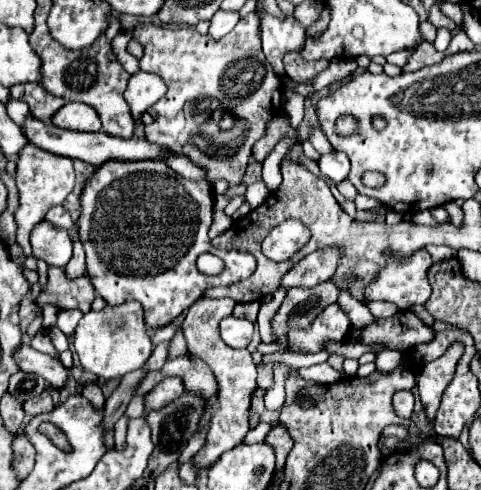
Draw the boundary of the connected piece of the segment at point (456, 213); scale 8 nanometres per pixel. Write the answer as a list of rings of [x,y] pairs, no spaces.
[[[450,201],[447,203],[448,204],[446,204],[445,208],[449,214],[451,223],[455,226],[460,226],[460,224],[462,224],[462,220],[464,217],[462,208],[455,204],[455,201]]]

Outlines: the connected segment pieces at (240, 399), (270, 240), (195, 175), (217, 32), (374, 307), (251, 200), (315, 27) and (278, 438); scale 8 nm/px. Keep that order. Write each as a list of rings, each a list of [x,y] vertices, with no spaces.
[[[200,298],[198,302],[194,302],[190,306],[186,320],[184,320],[184,326],[182,326],[184,338],[188,342],[188,350],[196,358],[204,360],[212,368],[212,372],[218,380],[218,408],[214,408],[214,412],[212,412],[208,440],[206,440],[206,446],[194,456],[198,468],[210,466],[210,462],[218,460],[222,452],[238,446],[244,440],[246,432],[250,430],[248,416],[250,416],[250,402],[252,402],[252,396],[256,390],[256,366],[254,366],[248,350],[228,348],[220,340],[220,334],[218,334],[220,320],[230,316],[234,306],[236,306],[236,302],[232,298],[218,298],[218,300]]]
[[[284,220],[262,242],[262,252],[274,262],[290,260],[310,240],[310,230],[298,220]]]
[[[166,154],[166,164],[176,170],[182,176],[188,176],[190,180],[200,180],[204,178],[204,172],[200,172],[200,168],[196,168],[184,154]]]
[[[218,10],[216,16],[212,16],[212,26],[210,26],[210,32],[208,36],[214,38],[214,40],[220,40],[222,36],[226,36],[240,19],[238,12]]]
[[[372,302],[372,304],[366,304],[370,308],[370,312],[376,316],[376,318],[394,318],[394,314],[398,312],[398,308],[394,304],[388,304],[388,302]]]
[[[256,180],[254,184],[250,184],[246,188],[246,202],[250,204],[250,208],[256,208],[256,206],[260,206],[266,200],[268,194],[270,194],[270,190],[266,188],[264,180]]]
[[[324,8],[322,14],[320,14],[320,18],[306,28],[306,34],[308,34],[308,36],[318,36],[318,34],[328,26],[328,20],[330,20],[330,12],[328,12],[328,8]]]
[[[276,424],[267,434],[265,441],[274,448],[276,469],[283,469],[286,458],[294,445],[292,438],[282,425]]]

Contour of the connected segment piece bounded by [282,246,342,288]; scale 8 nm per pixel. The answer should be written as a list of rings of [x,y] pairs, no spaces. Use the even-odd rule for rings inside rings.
[[[336,246],[320,248],[320,250],[312,252],[308,258],[300,260],[288,272],[288,276],[284,276],[284,284],[282,286],[286,286],[286,288],[312,286],[312,284],[330,280],[336,274],[340,258],[342,258],[342,250],[340,248],[336,248]]]

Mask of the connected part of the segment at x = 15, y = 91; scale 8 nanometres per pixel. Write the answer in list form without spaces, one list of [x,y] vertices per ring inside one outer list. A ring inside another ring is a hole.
[[[38,82],[12,86],[10,96],[24,100],[30,106],[30,114],[38,120],[52,120],[52,116],[66,104],[62,98],[56,98],[50,92],[46,92],[46,88]]]

